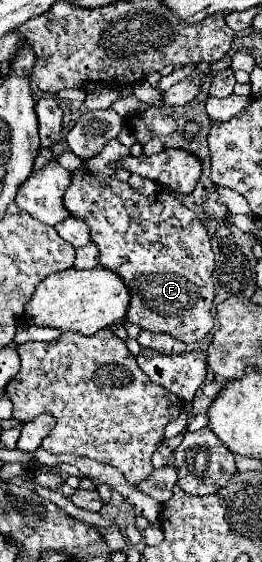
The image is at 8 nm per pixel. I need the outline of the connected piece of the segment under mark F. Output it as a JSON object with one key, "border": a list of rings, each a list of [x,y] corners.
{"border":[[[114,139],[110,141],[110,145],[106,145],[106,149],[102,149],[100,155],[88,159],[78,169],[74,169],[70,185],[64,193],[64,207],[72,217],[78,217],[88,225],[90,241],[100,251],[98,267],[116,273],[128,287],[130,305],[124,319],[128,323],[136,323],[140,329],[152,333],[168,333],[184,343],[196,343],[204,339],[208,331],[214,327],[214,317],[210,311],[214,301],[214,283],[212,283],[214,253],[210,249],[210,237],[206,233],[204,223],[196,217],[196,213],[184,207],[176,195],[166,191],[140,195],[128,183],[118,181],[116,163],[128,155],[130,149]]]}

